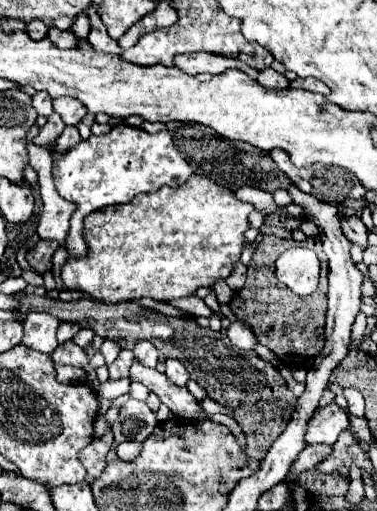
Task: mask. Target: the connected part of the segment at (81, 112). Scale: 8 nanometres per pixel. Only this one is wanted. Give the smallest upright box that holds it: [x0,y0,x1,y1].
[54,97,88,125]

